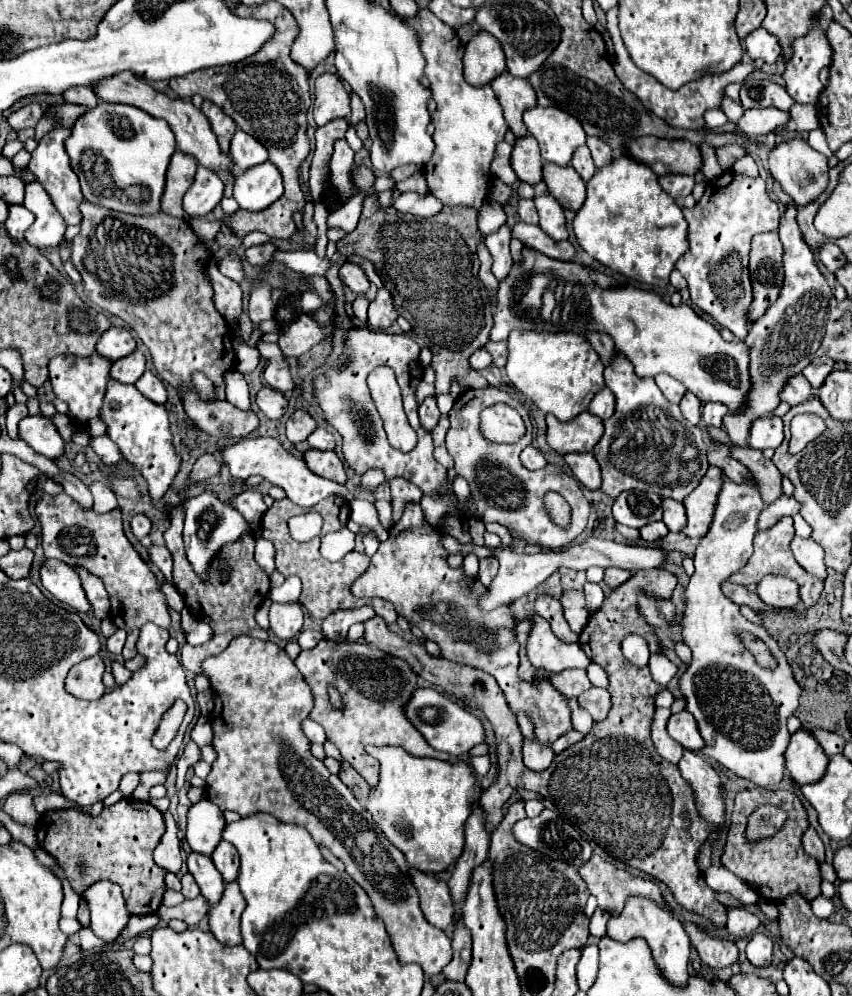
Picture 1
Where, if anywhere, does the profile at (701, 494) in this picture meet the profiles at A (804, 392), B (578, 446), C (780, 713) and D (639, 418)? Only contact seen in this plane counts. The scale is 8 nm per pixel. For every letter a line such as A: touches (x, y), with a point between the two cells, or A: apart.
A: apart
B: apart
C: touches (715, 507)
D: touches (698, 484)

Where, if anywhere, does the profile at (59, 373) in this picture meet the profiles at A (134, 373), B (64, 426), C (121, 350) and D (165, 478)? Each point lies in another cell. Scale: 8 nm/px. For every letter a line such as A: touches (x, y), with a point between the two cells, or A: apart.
A: touches (110, 369)
B: touches (72, 422)
C: touches (103, 356)
D: touches (104, 397)

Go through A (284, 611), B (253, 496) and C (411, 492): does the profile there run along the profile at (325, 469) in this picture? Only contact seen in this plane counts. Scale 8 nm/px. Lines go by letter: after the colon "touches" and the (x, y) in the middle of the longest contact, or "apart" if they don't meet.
A: apart
B: apart
C: apart

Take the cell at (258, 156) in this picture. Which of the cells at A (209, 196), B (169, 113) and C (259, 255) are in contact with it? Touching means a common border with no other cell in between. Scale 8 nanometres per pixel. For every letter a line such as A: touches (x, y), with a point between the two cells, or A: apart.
A: apart
B: touches (233, 159)
C: apart

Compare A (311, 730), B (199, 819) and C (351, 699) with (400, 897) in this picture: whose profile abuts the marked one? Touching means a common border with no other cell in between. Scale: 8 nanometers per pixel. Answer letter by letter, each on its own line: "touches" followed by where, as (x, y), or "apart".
A: touches (303, 731)
B: touches (214, 803)
C: touches (308, 686)

